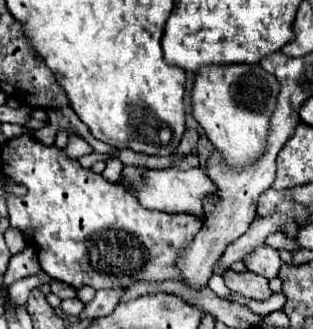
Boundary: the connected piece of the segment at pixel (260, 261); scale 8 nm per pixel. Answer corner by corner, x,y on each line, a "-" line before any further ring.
263,246
263,248
257,248
255,252
251,252
245,260
247,268
267,280
273,280
277,278
279,274
279,268
281,268
281,258
279,258
279,252
271,246

